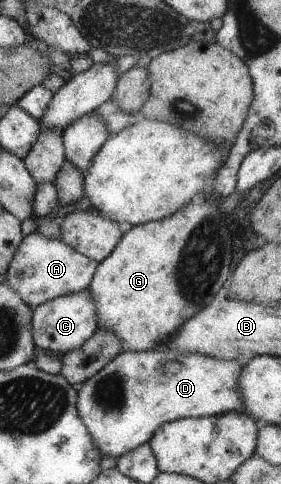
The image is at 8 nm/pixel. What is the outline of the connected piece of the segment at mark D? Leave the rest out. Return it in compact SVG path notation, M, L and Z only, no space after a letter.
M170 349L123 351L77 387L77 413L102 456L117 459L122 453L151 441L154 431L166 422L243 412L242 393L238 389L238 377L242 369L244 365L239 360L219 360L199 353L176 353Z

